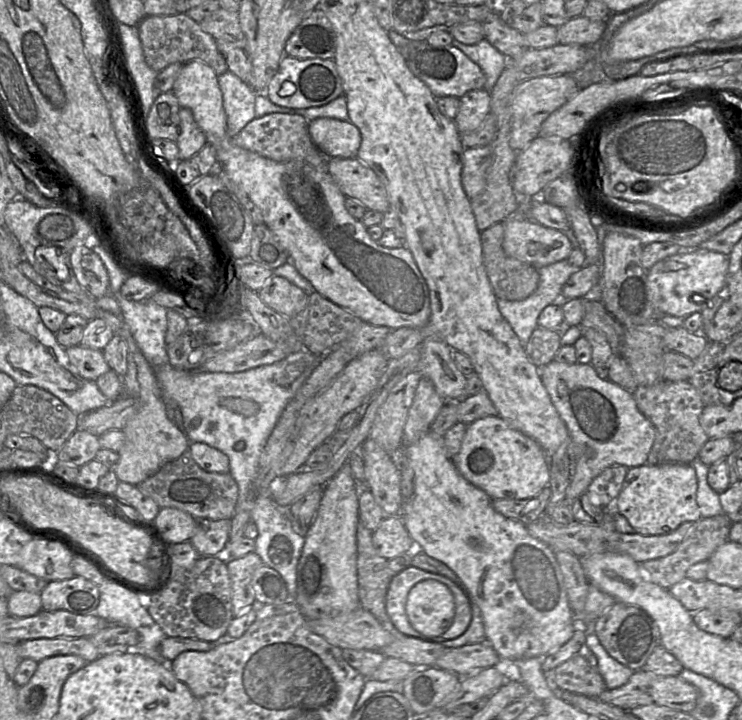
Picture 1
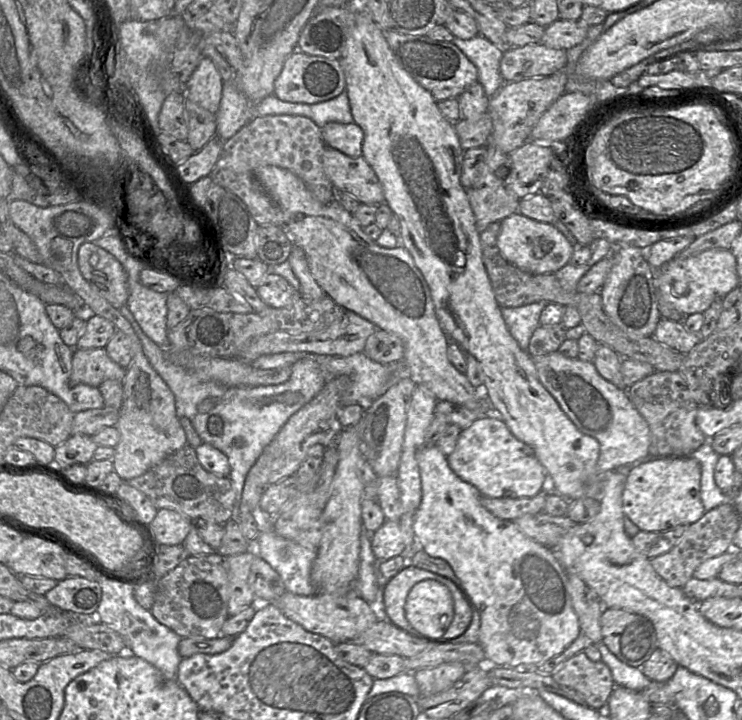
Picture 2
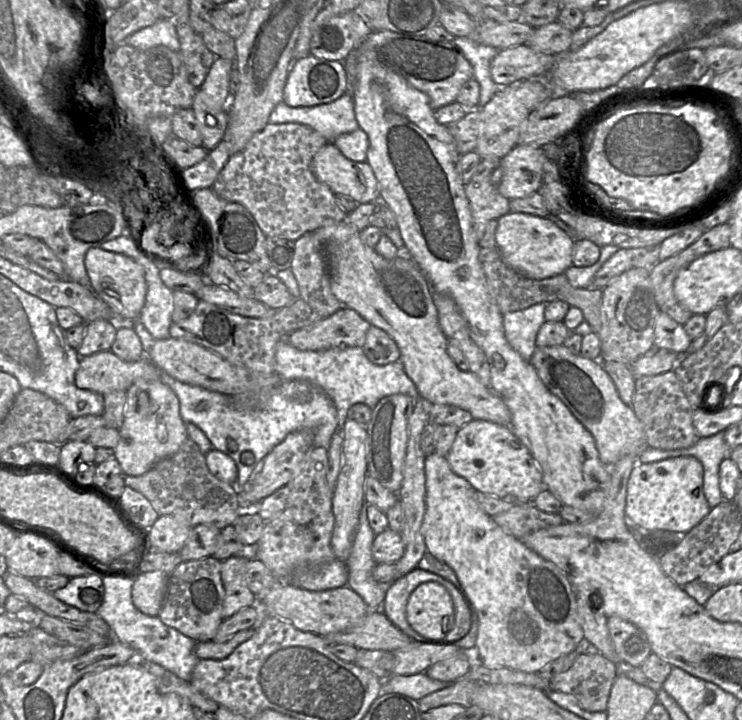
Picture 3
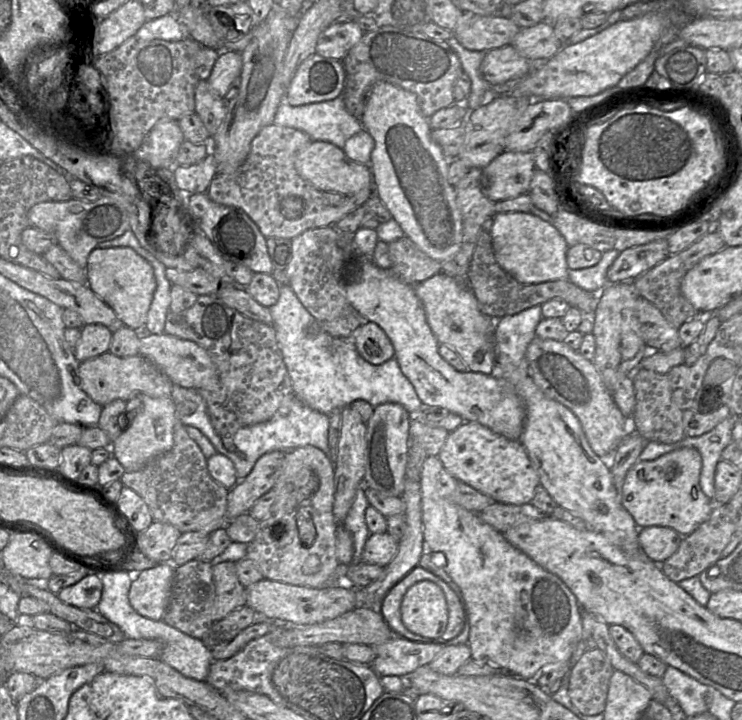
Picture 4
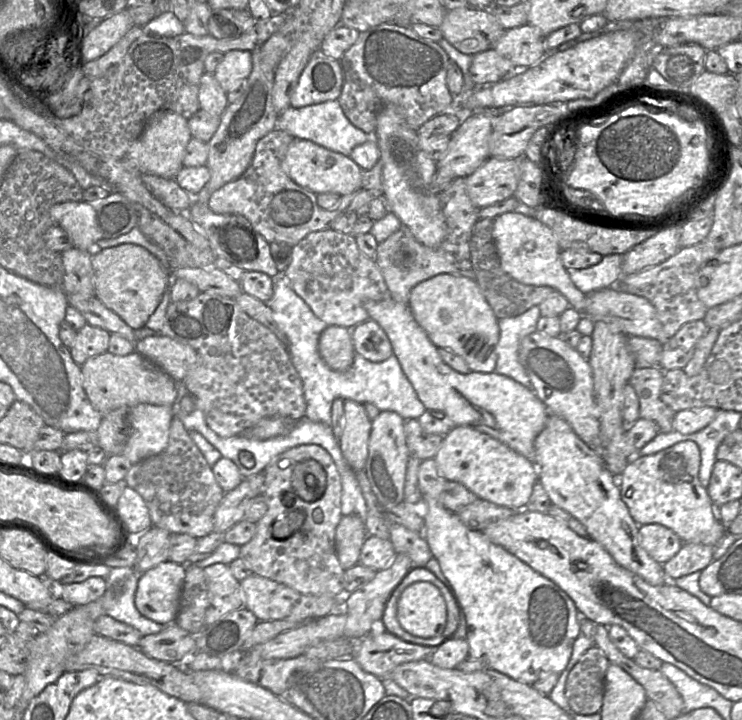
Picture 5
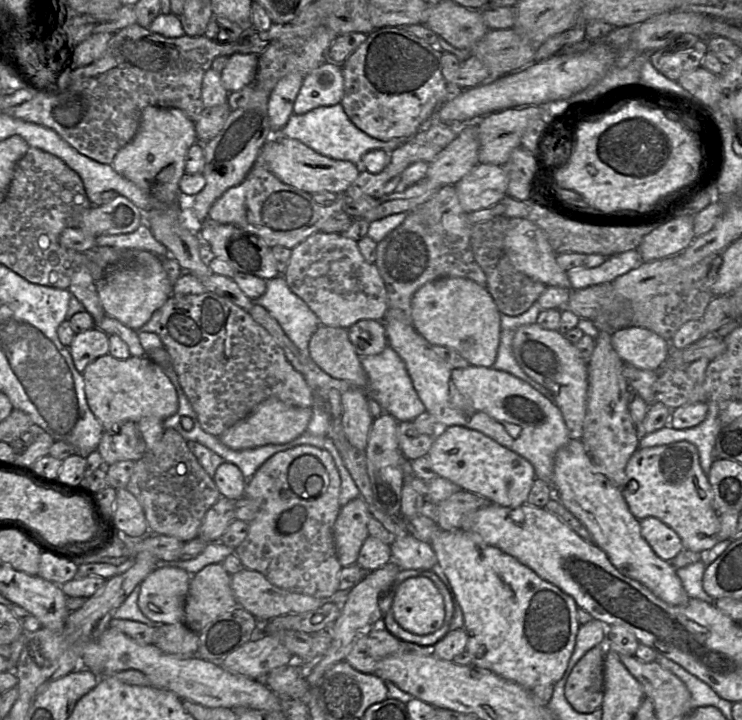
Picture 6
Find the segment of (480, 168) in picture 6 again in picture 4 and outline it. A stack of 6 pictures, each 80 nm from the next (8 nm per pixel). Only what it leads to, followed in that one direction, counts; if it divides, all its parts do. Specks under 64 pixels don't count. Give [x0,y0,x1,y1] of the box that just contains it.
[482,151,535,202]

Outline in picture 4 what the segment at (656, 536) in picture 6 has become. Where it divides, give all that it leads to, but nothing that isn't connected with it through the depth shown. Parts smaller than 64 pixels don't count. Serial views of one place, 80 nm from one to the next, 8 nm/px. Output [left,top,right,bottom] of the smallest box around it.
[638,527,682,566]

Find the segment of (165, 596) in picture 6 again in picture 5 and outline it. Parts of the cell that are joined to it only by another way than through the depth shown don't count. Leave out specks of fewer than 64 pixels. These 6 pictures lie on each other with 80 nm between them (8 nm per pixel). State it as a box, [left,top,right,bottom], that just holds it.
[135,561,186,625]

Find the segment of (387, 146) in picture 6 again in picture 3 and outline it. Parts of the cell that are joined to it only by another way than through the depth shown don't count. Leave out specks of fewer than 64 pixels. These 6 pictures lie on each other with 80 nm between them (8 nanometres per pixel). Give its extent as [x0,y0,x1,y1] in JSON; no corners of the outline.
[269,92,360,142]

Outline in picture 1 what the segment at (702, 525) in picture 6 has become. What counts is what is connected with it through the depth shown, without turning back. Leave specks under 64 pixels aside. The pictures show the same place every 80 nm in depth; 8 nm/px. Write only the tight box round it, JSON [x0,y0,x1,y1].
[616,464,702,535]

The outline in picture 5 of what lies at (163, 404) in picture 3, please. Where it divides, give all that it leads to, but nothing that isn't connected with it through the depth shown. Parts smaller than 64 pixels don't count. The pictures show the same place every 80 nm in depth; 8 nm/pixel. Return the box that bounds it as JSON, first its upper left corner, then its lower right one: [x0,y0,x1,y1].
[122,404,173,465]

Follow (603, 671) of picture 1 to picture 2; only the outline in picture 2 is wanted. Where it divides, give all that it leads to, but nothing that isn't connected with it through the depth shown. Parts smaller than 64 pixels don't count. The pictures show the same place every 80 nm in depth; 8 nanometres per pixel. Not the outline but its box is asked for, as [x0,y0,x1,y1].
[596,642,651,691]

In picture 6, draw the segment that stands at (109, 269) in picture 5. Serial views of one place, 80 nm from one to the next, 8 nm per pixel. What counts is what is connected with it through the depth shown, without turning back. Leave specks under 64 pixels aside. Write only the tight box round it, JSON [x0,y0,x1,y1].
[96,251,173,330]

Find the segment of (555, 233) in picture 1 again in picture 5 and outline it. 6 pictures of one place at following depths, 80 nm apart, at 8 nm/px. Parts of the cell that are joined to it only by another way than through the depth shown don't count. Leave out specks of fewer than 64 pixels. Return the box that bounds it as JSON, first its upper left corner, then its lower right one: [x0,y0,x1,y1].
[493,212,587,314]

